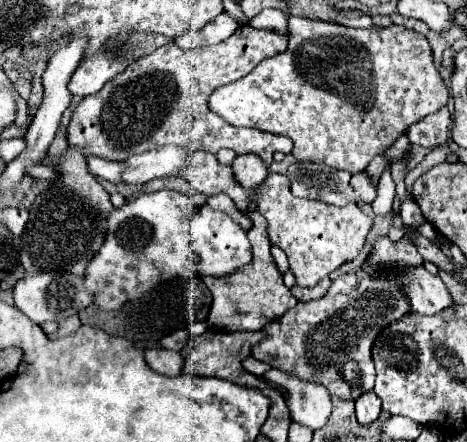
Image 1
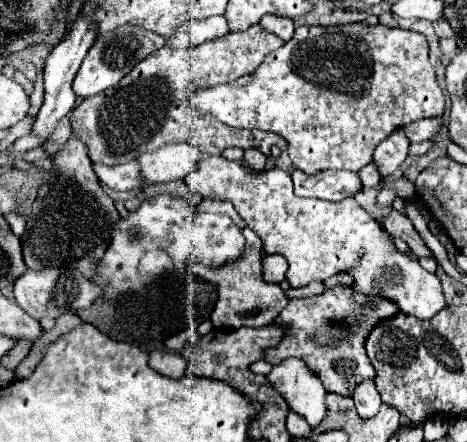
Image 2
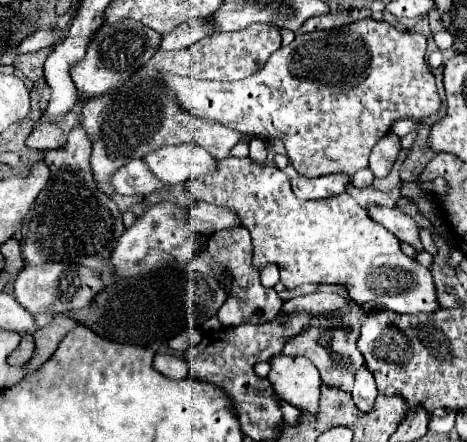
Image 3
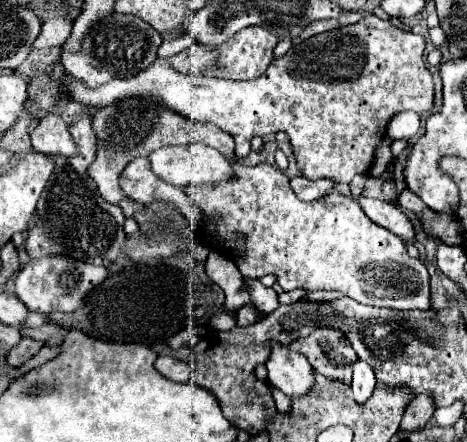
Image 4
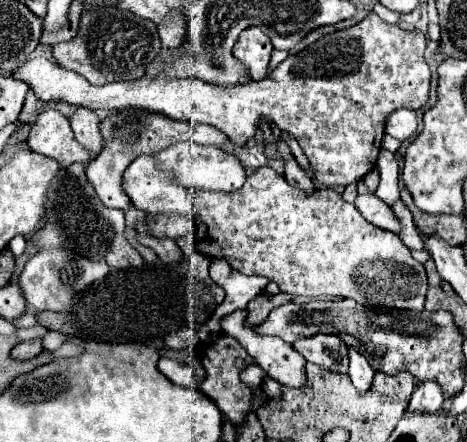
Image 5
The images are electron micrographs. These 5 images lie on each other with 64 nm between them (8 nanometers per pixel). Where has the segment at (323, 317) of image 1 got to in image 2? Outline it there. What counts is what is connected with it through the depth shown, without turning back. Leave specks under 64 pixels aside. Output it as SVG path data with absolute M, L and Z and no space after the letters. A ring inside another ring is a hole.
M332 288L312 298L292 298L282 314L274 320L288 326L290 332L276 348L266 352L270 364L278 364L288 356L302 358L322 380L328 392L352 394L356 384L364 378L374 378L374 368L364 352L364 336L388 316L398 314L398 306L384 298L356 294L352 288Z

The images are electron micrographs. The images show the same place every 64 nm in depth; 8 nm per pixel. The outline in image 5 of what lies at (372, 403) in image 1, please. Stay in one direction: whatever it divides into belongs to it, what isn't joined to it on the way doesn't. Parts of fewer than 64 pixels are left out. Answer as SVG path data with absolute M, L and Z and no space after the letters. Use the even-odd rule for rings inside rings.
M348 346L348 360L350 360L348 376L352 378L352 384L356 386L356 390L364 392L372 384L374 370L368 364L368 360L364 360L364 354L360 354L354 346Z

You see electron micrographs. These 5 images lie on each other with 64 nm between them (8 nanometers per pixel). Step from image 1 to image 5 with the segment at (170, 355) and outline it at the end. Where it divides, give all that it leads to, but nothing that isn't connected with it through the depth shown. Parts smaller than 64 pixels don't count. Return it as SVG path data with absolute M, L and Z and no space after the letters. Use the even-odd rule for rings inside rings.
M160 358L160 360L158 360L158 370L160 370L172 384L182 386L182 388L188 388L188 386L192 384L192 380L194 380L192 370L190 370L186 364L178 362L178 360Z

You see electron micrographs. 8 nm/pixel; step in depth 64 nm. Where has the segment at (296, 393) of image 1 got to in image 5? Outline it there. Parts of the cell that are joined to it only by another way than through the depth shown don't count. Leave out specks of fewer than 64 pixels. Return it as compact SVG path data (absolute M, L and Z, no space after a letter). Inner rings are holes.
M236 310L234 314L228 314L228 316L222 320L222 330L224 330L228 336L236 338L236 340L248 350L250 358L254 360L254 364L260 366L270 378L278 380L280 384L288 384L288 386L300 386L300 384L304 384L304 364L306 364L304 356L300 356L300 354L292 348L292 344L284 342L284 340L278 338L278 336L258 336L256 330L254 330L254 326L248 326L248 324L246 324L246 316L248 316L246 310Z

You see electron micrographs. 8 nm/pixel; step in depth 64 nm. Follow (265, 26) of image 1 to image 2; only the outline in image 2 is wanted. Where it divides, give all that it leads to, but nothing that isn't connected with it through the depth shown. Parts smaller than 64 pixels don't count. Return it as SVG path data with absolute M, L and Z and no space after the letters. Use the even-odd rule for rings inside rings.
M264 16L264 20L260 20L260 26L266 26L266 30L272 30L284 42L290 42L290 38L294 36L294 24L290 20L280 20L276 16Z

